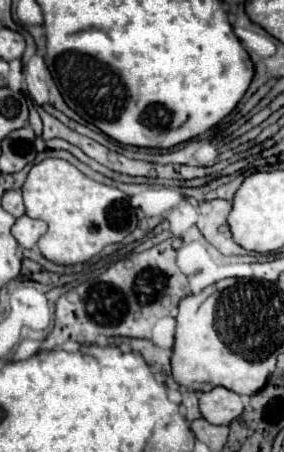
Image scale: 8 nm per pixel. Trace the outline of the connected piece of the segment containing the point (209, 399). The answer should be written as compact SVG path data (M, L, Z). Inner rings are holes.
M216 386L210 392L200 394L200 412L210 424L230 424L244 410L244 404L236 392Z

